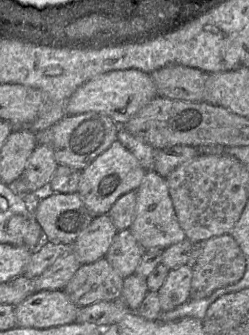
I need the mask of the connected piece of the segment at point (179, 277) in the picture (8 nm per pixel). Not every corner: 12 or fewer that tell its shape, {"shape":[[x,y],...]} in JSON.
{"shape":[[192,267],[169,271],[158,290],[162,311],[190,299]]}

